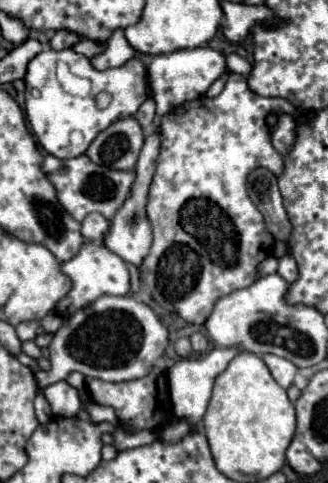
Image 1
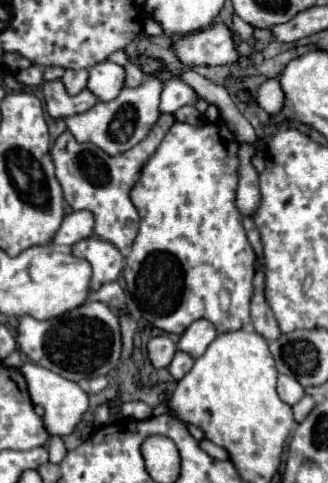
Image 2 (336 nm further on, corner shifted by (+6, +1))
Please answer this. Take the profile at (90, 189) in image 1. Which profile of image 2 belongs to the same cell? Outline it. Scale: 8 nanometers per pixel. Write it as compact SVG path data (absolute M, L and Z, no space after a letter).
M161 115L159 121L153 125L149 137L145 137L133 149L119 155L107 155L93 143L77 143L73 135L69 135L69 131L61 133L51 149L57 179L61 181L65 193L65 201L75 211L79 209L91 211L95 215L95 233L119 249L131 247L139 231L139 215L133 201L129 199L129 191L139 177L139 169L155 153L155 149L159 147L159 143L163 141L165 133L173 123L175 123L173 115Z

